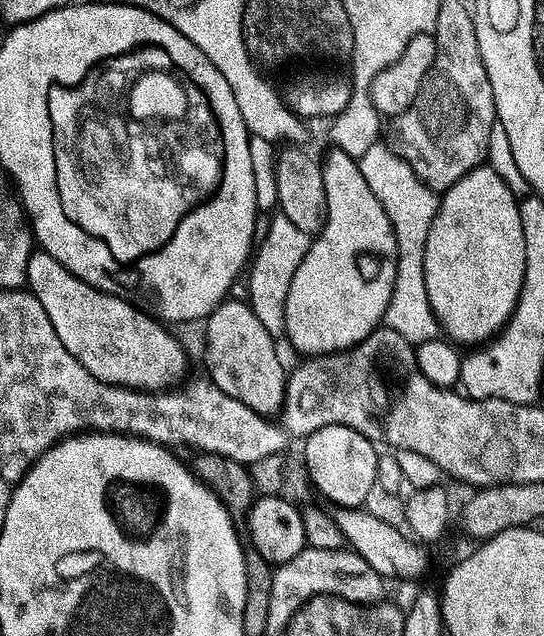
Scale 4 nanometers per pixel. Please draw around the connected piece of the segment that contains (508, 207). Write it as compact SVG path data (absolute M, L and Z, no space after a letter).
M489 166L477 168L475 172L468 174L460 182L456 182L456 186L452 186L452 190L441 197L438 206L438 217L428 234L428 250L424 258L424 274L428 282L428 302L432 302L432 310L436 314L441 331L455 345L474 344L470 346L485 346L489 344L491 340L498 337L505 330L506 324L512 318L512 314L520 302L520 294L524 286L524 274L528 266L528 253L525 245L524 225L520 218L519 203L520 201L506 185L504 178L494 172Z

